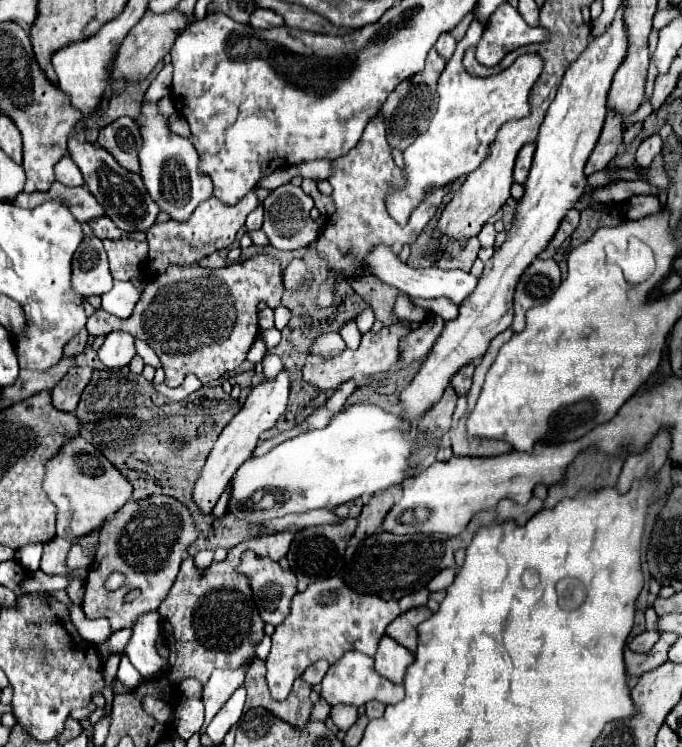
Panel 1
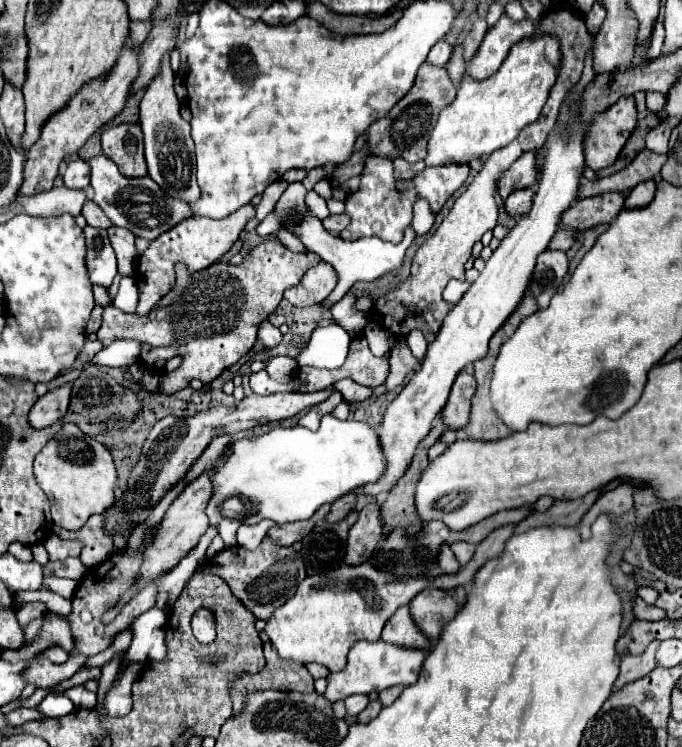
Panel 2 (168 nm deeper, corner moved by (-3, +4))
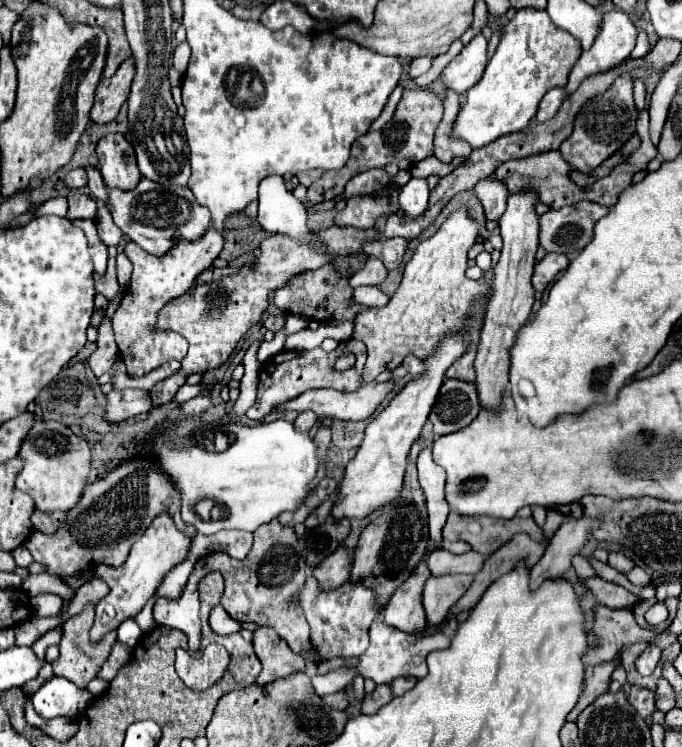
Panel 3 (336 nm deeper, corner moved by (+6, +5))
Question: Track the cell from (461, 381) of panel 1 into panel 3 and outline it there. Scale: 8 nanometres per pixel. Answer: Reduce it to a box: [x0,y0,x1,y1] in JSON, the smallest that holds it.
[429,380,479,436]

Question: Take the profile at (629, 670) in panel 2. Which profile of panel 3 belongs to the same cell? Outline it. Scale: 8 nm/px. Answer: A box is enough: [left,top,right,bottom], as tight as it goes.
[569,662,615,722]

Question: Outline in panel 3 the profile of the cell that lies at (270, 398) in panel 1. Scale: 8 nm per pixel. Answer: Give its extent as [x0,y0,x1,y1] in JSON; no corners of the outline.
[89,514,191,642]

